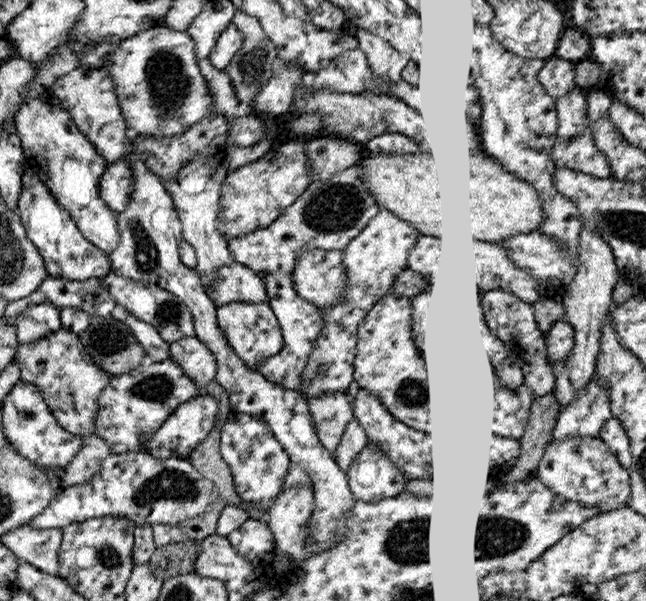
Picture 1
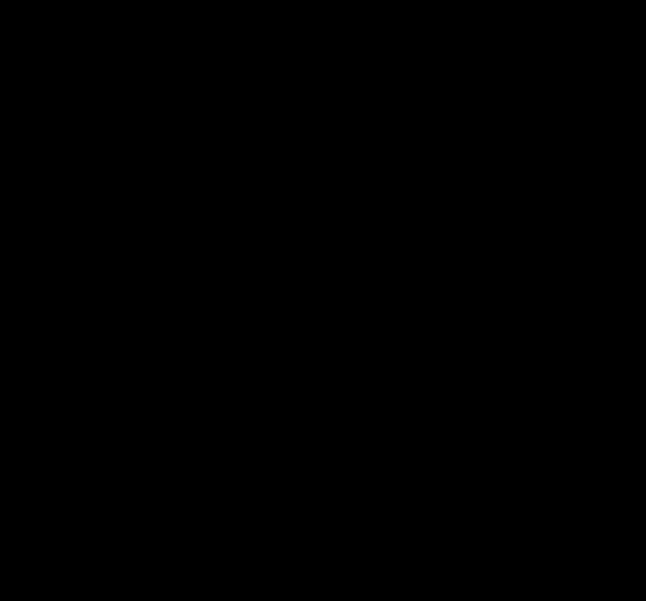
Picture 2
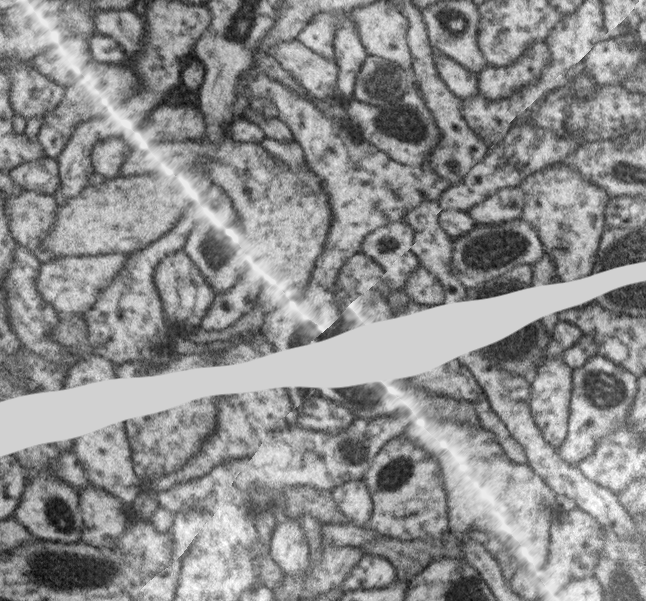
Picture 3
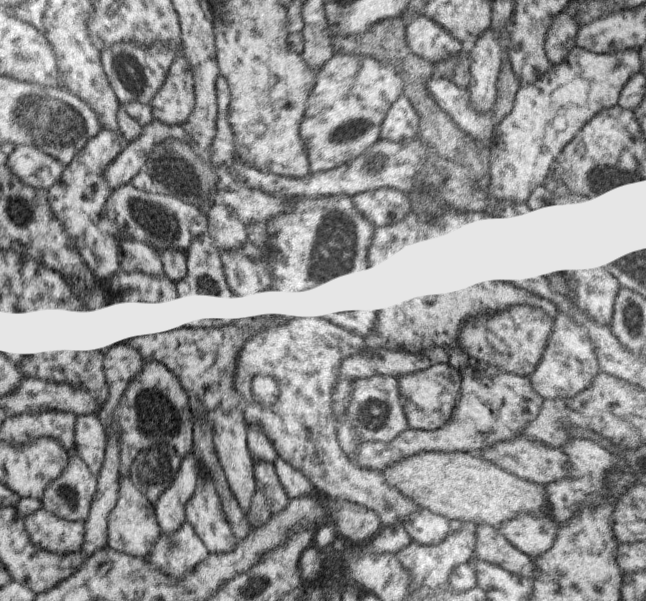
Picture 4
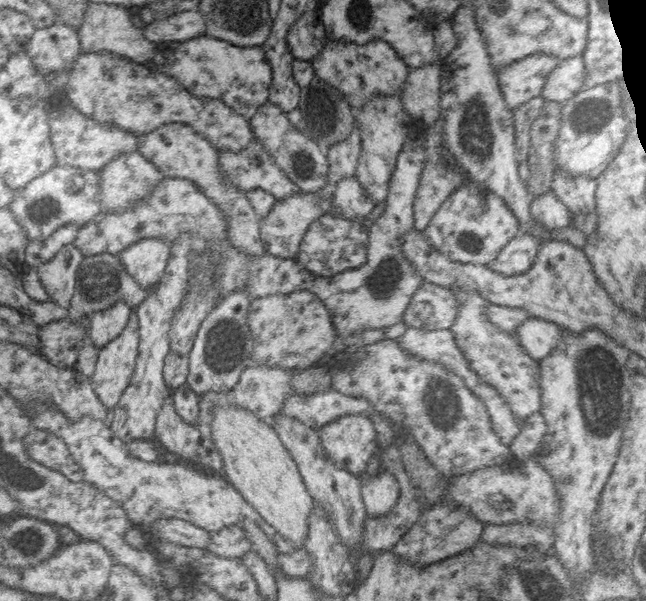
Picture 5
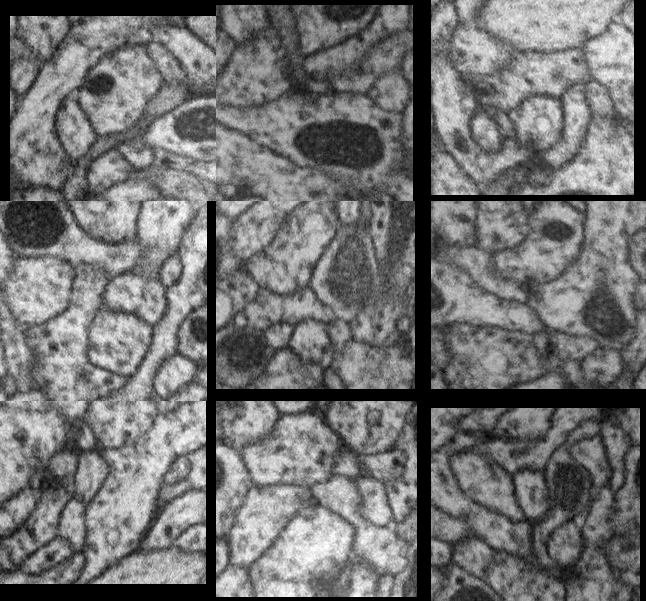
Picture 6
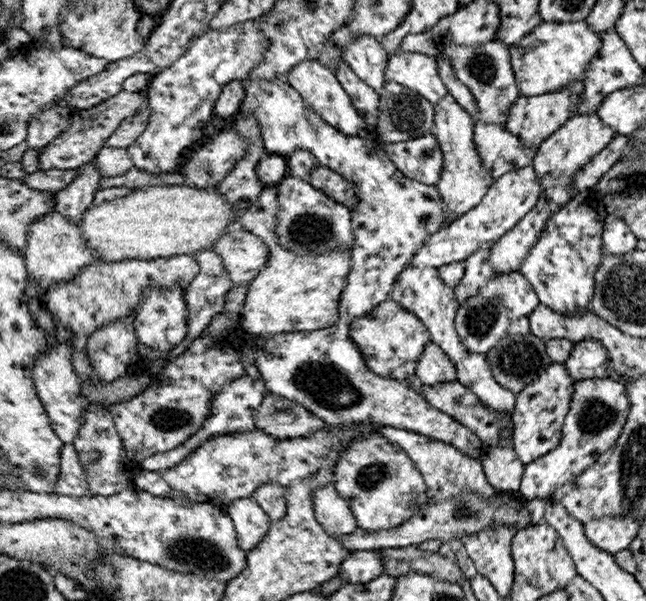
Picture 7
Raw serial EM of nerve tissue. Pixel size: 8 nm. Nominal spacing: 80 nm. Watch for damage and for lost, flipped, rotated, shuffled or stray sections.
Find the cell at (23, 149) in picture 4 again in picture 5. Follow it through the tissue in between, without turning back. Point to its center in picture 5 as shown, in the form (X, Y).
(188, 23)

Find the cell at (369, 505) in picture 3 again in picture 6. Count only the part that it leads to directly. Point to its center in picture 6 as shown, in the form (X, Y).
(75, 129)

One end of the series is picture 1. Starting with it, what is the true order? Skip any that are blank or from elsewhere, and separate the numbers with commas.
1, 6, 5, 7, 3, 4

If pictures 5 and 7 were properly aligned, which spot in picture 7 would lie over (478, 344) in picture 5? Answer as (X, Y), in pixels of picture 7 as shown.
(235, 454)

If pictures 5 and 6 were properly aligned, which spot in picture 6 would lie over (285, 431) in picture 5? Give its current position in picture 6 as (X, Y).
(570, 57)

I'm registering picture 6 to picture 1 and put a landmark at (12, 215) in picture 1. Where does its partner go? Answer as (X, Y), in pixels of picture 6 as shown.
(345, 220)

